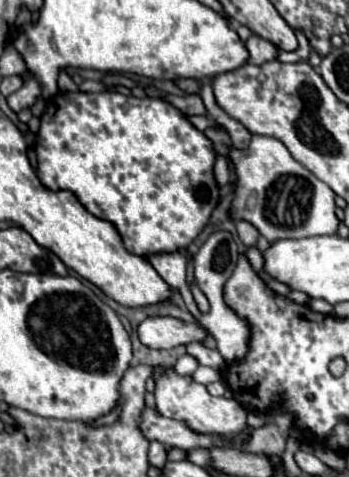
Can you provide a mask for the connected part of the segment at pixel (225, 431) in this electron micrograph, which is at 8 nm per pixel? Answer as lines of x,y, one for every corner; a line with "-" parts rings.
154,366
152,378
154,378
154,384
156,384
156,388
154,388
156,406
158,406
158,412
162,416
182,420
196,432
222,434
222,436
228,438
228,442
234,440
236,444
242,444
242,440
246,440
246,428
248,428
246,412
242,410
242,406
236,400
210,396
210,392
206,390
204,384
196,384
196,380
192,380
192,376
176,374
174,368

